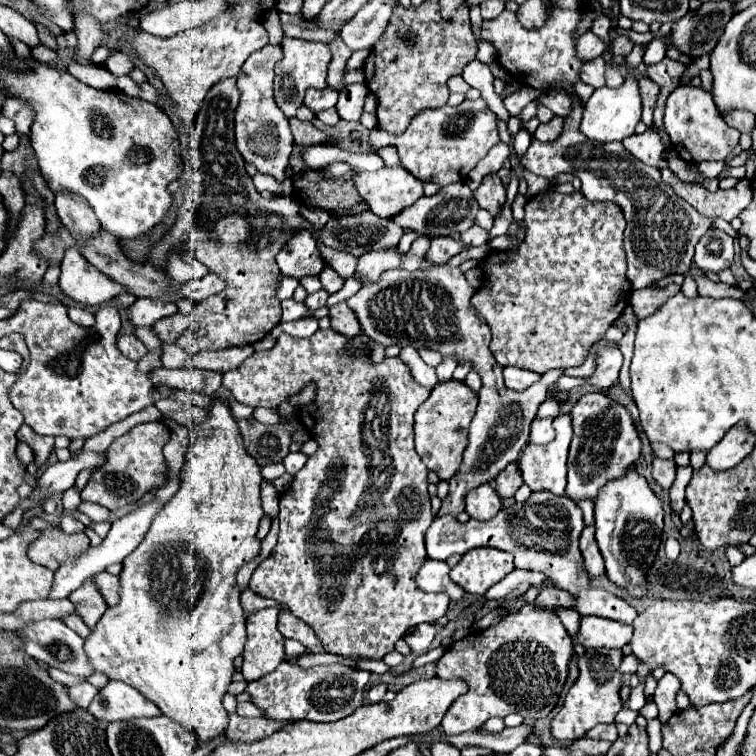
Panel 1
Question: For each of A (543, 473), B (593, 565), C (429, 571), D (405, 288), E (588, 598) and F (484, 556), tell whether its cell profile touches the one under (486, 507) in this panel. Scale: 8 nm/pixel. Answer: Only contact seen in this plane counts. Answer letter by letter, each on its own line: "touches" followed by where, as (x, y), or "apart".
A: apart
B: apart
C: apart
D: touches (471, 490)
E: touches (489, 518)
F: apart

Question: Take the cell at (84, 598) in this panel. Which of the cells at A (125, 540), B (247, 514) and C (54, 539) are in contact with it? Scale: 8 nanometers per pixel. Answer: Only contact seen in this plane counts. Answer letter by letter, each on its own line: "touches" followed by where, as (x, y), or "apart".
A: touches (79, 586)
B: touches (99, 619)
C: apart

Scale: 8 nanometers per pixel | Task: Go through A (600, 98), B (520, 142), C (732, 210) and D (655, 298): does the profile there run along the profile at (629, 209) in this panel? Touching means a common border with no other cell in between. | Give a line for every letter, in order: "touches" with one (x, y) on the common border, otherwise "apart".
A: touches (581, 132)
B: touches (525, 150)
C: touches (695, 208)
D: touches (642, 287)

